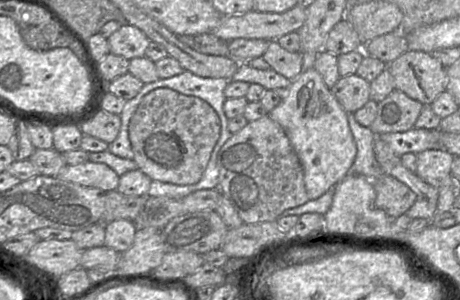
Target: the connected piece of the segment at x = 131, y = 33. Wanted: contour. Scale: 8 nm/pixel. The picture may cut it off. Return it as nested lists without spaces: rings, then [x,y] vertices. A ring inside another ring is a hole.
[[[122,23],[107,38],[107,42],[111,53],[131,60],[132,58],[145,56],[150,40],[139,28],[128,23]]]

